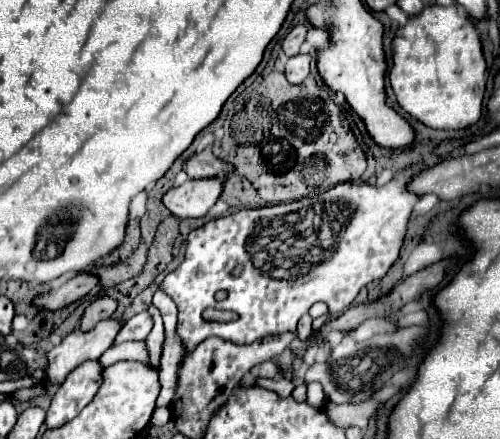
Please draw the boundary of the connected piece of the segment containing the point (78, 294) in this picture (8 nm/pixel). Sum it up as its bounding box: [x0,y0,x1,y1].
[34,274,98,310]

